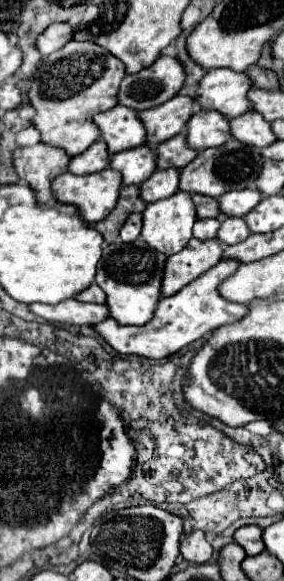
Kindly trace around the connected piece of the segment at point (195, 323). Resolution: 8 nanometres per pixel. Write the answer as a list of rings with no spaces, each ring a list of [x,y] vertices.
[[[220,259],[212,269],[208,269],[208,273],[200,275],[196,281],[192,281],[188,287],[180,289],[176,295],[162,297],[158,307],[156,307],[154,319],[144,327],[126,327],[126,325],[118,325],[112,319],[106,319],[106,321],[96,325],[96,331],[122,355],[140,355],[140,357],[148,357],[148,359],[164,359],[164,357],[180,351],[182,347],[198,341],[206,333],[222,327],[222,325],[236,323],[244,315],[248,315],[248,305],[226,301],[218,293],[218,285],[224,279],[228,279],[238,267],[240,267],[240,261]]]

